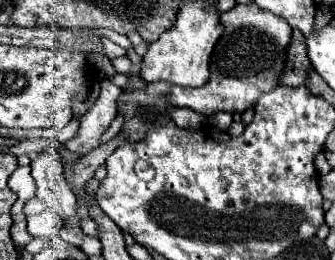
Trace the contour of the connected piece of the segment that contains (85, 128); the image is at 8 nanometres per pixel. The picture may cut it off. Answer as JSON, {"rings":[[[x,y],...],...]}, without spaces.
{"rings":[[[109,79],[101,83],[101,93],[95,105],[81,117],[79,135],[65,143],[65,149],[77,155],[87,155],[101,143],[101,135],[117,115],[117,101],[123,89],[113,85]]]}

